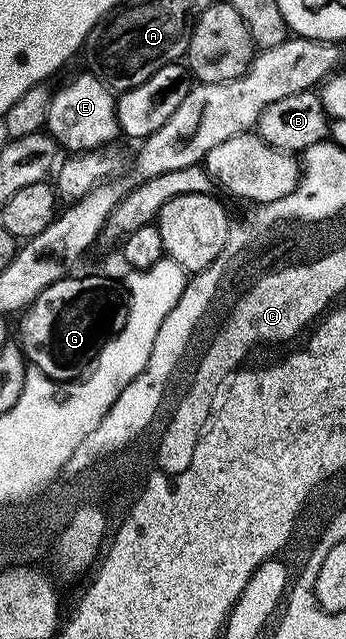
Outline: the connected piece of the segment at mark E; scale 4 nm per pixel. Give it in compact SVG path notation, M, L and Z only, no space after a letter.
M81 74L78 78L71 79L66 86L58 91L55 90L49 100L49 111L45 114L43 123L44 129L56 139L62 149L67 148L69 150L67 152L71 154L100 151L103 149L101 147L115 141L121 132L118 124L116 95L112 94L114 93L112 87L102 77L94 74Z

